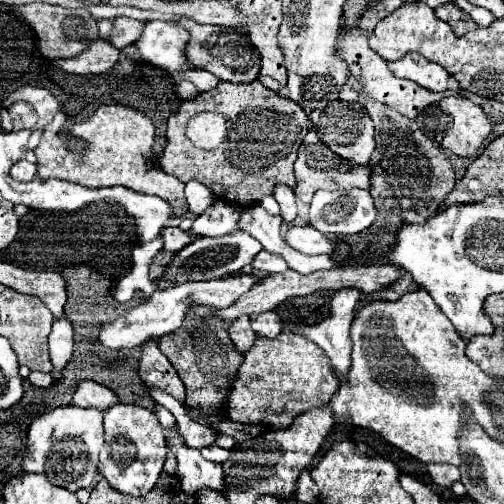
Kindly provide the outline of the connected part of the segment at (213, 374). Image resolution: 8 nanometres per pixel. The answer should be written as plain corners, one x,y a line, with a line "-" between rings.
209,307
189,309
181,329
159,339
159,349
171,361
171,365
179,373
181,381
185,383
187,407
193,409
195,413
199,413
199,417
205,421
205,425
209,425
217,433
233,437
237,443
255,439
255,437
263,435
269,427
267,425
241,425
241,423
233,423
233,421
229,421
229,417
225,417
225,399
229,399
229,389
233,385
233,377
237,377
237,369
241,367
243,355
231,343
225,325
215,321
209,313
213,313
213,309
209,309

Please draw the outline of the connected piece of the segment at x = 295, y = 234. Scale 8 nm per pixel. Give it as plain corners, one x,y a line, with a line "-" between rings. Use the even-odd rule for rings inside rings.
287,225
285,241
289,247
293,247
301,253
307,253
307,255
331,253
335,247
323,233
319,233
317,229
309,227
309,225

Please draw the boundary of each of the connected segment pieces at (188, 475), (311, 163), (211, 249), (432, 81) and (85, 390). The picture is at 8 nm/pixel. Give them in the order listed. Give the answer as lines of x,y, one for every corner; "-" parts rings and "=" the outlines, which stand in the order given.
177,429
169,431
167,443
173,447
173,453
177,457
177,477
185,493
193,495
203,487
217,491
223,489
223,471
219,463
209,463
203,459
199,450
183,445
=
301,143
299,157
297,157
297,161
295,161
295,177
297,177
295,195
297,195
299,201
311,203
315,191
319,191
319,189
329,189
329,191
333,191
333,189
351,189
351,187
369,189
369,175
371,175
369,165
351,169
341,157
337,157
337,155
335,155
327,145
323,145
323,143
=
237,231
225,237
215,237
213,243
212,237
195,237
187,247
183,247
179,253
171,257
171,261
163,267
161,277
153,279
153,285
159,289
165,289
167,285
181,285
185,281
207,281
207,279
219,279
229,273
241,271
245,265
253,261
253,257
261,251
261,243
257,243
249,233
=
407,53
399,61
393,61
393,67
389,67
389,69
393,71
395,77
415,81
417,85
421,85
425,89
431,89
431,91
449,89
449,83
447,83
449,73
441,65
421,57
419,53
=
81,381
73,395
73,403
79,407
95,407
95,409
107,411
109,407
113,407
121,401
111,389
99,385
95,381

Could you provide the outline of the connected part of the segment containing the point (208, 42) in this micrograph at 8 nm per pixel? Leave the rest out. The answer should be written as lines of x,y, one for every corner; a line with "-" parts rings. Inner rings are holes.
181,17
179,25
183,29
189,29
189,45
185,45
185,55
189,57
189,63
195,69
205,69
213,73
221,81
229,83
251,83
255,81
259,73
259,53
251,45
249,37
233,27
221,27
221,25
199,25
193,19

